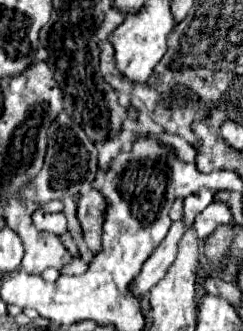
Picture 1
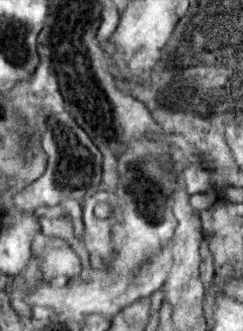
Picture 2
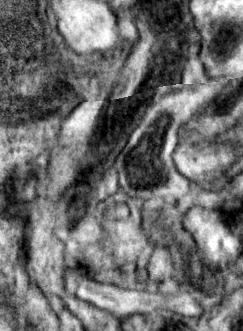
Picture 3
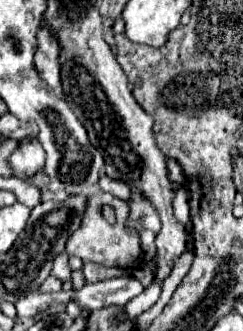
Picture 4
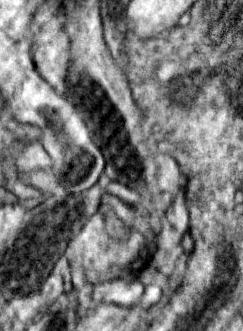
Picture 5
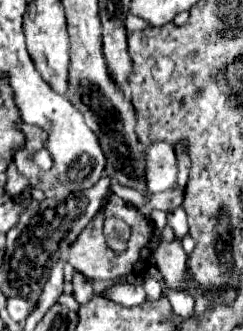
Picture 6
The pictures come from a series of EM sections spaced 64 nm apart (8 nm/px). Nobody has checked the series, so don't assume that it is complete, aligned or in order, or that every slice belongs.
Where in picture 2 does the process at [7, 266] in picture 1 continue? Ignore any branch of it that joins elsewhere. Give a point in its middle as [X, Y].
[11, 253]

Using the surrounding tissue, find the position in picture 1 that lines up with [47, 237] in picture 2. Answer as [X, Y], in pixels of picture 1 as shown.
[40, 232]

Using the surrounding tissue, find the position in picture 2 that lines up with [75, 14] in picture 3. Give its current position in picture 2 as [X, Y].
[159, 9]

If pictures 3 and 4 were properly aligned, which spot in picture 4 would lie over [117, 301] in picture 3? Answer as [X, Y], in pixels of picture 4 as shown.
[102, 297]

